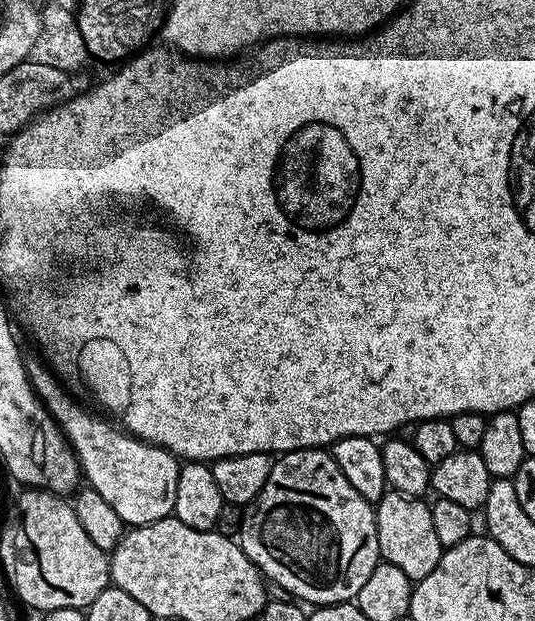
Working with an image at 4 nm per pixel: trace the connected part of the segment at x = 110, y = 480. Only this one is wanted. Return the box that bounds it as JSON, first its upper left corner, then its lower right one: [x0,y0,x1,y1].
[28,364,181,526]

